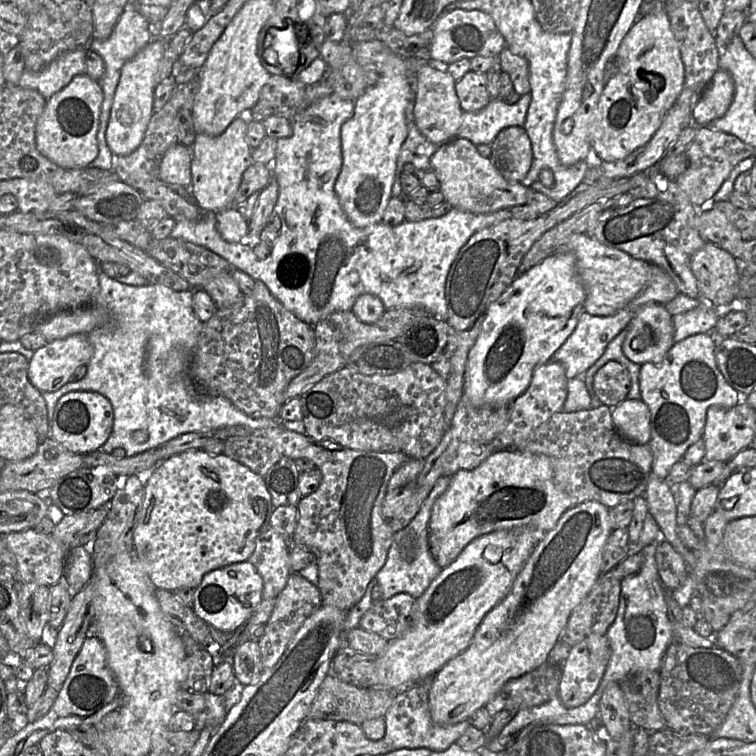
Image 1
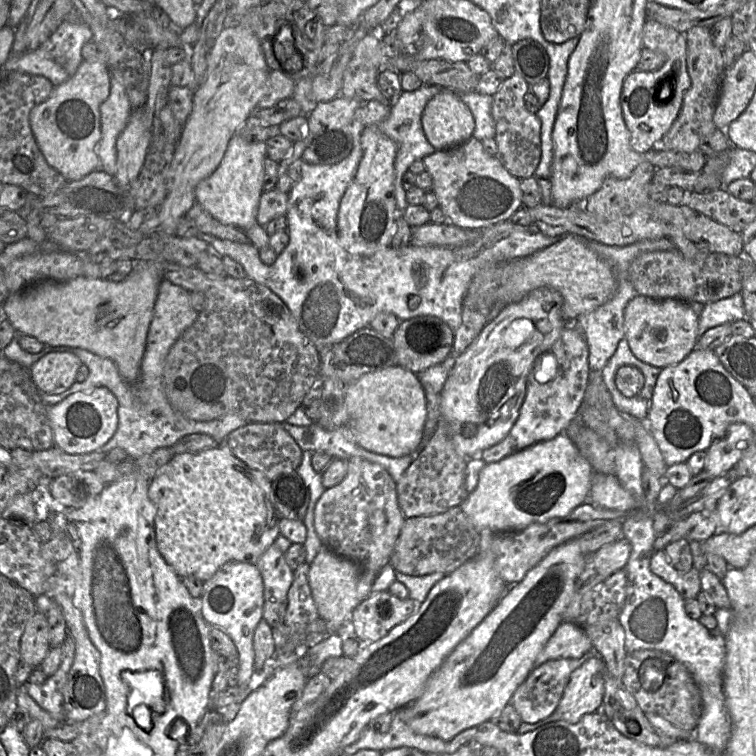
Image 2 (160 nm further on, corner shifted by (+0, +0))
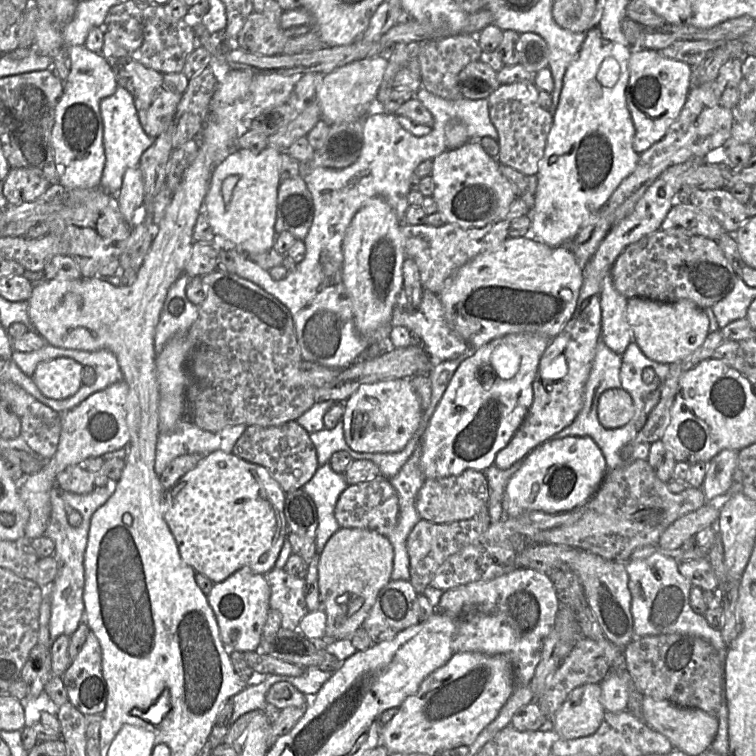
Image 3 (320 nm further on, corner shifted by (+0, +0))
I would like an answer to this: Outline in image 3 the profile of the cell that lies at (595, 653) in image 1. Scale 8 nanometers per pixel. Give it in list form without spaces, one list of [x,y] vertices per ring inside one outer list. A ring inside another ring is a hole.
[[[584,684],[573,689],[552,716],[554,731],[563,739],[594,734],[603,720],[600,684]]]

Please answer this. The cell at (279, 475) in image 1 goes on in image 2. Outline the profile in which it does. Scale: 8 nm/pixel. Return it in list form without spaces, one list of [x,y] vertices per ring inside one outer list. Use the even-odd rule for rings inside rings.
[[[297,471],[271,482],[275,510],[280,519],[303,521],[309,504],[309,490]]]

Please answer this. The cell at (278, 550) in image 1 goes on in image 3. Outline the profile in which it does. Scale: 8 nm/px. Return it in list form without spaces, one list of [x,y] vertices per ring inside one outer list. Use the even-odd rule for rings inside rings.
[[[273,568],[265,574],[270,586],[271,609],[281,614],[281,627],[297,630],[308,612],[305,602],[305,580],[288,574],[283,568]]]

